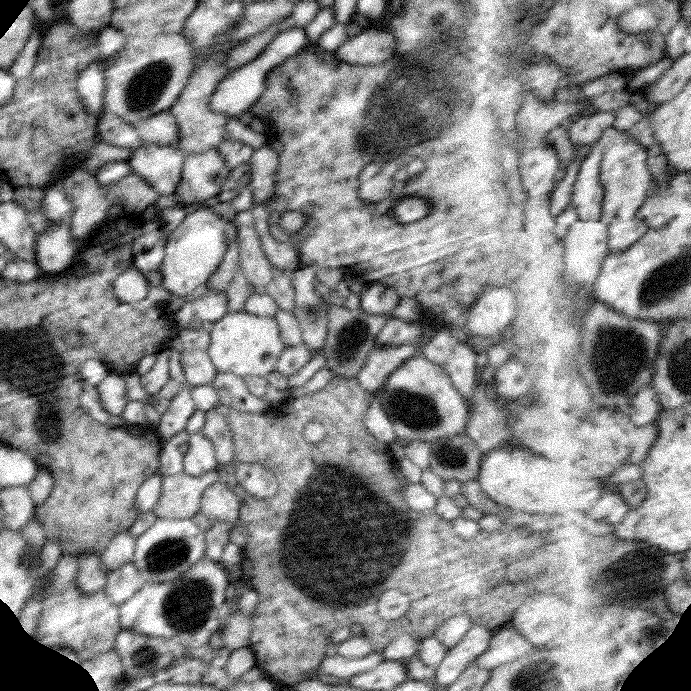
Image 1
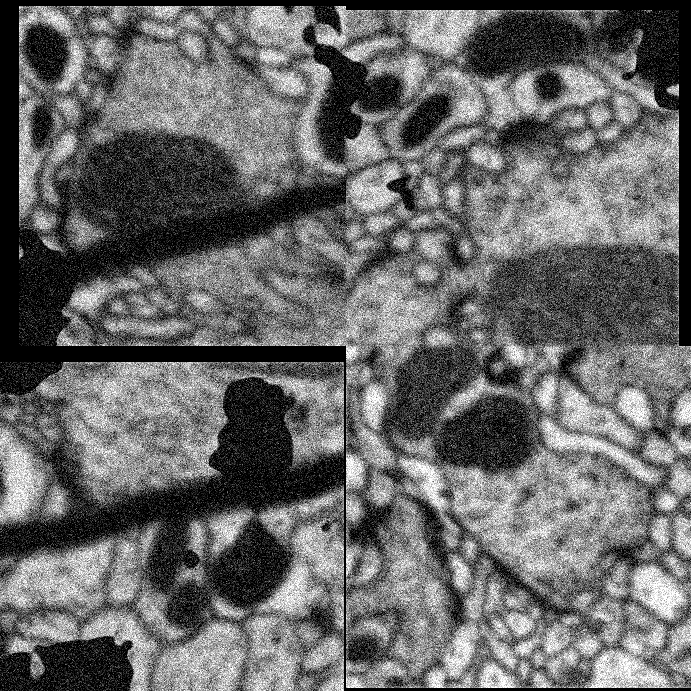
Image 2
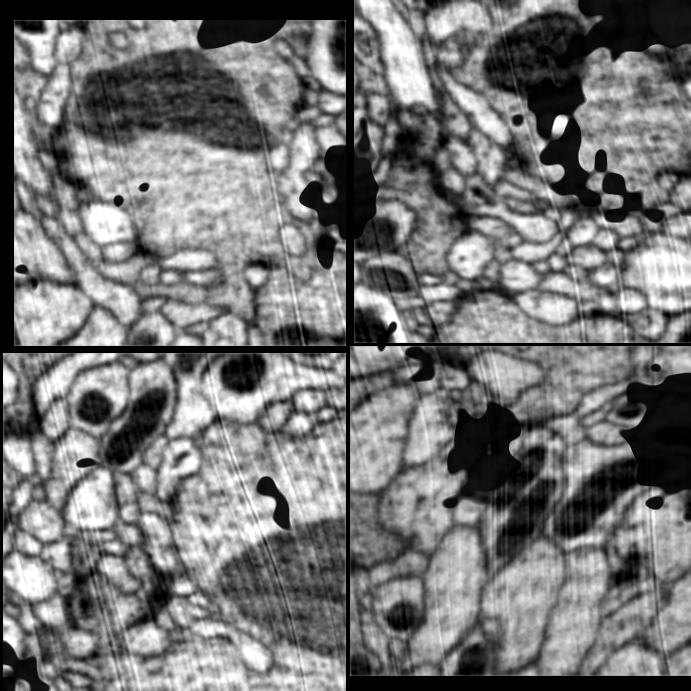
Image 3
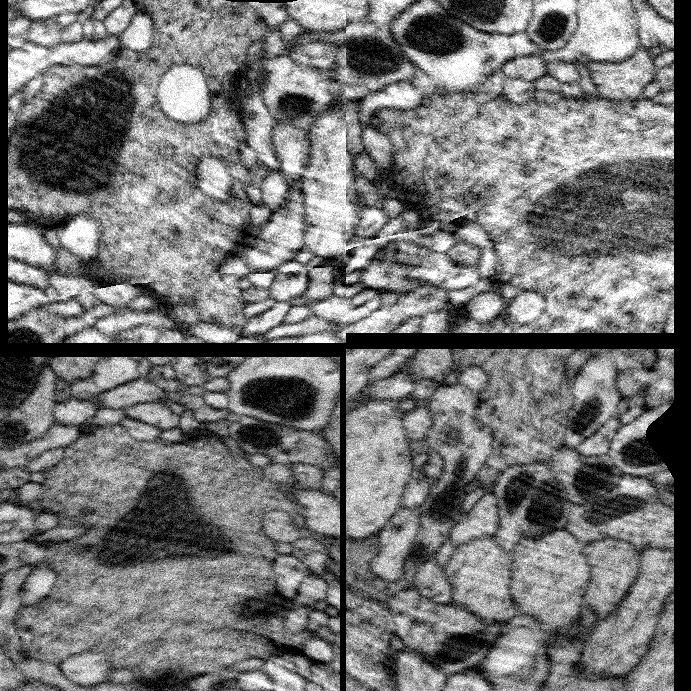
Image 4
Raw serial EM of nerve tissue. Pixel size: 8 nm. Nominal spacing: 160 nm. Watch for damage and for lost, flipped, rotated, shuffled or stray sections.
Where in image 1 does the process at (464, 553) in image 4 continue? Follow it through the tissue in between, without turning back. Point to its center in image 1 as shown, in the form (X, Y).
(685, 470)

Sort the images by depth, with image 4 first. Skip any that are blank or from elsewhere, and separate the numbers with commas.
4, 3, 2, 1

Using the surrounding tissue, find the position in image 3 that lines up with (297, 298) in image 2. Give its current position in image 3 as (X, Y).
(300, 270)

